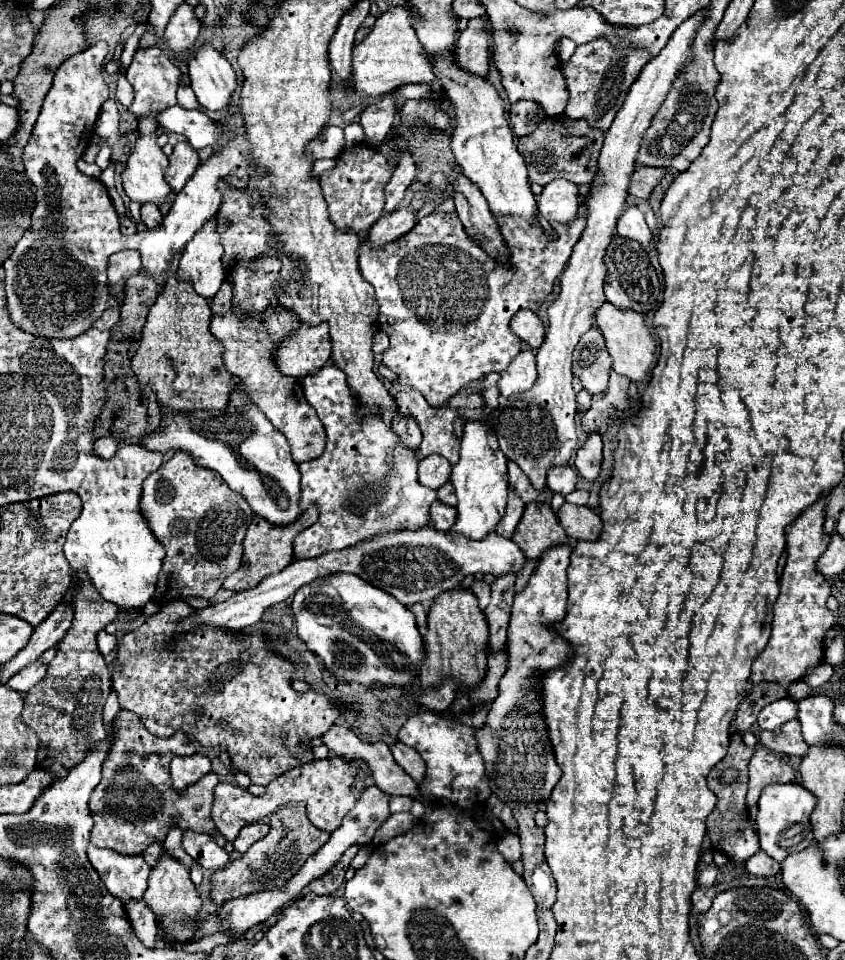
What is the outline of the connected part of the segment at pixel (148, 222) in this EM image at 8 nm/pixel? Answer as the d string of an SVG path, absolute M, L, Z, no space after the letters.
M142 205L140 219L148 229L152 229L152 227L158 227L162 223L162 213L158 211L158 205Z

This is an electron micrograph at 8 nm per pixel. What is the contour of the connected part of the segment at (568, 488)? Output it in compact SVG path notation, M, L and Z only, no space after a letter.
M570 465L552 467L548 471L548 477L546 477L548 489L552 489L554 493L560 493L564 497L576 489L576 481L578 481L578 475Z

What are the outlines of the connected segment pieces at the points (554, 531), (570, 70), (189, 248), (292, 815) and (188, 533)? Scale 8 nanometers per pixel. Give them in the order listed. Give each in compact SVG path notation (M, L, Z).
M528 503L512 539L528 559L538 559L546 549L568 543L568 537L548 503Z
M598 37L590 43L578 45L570 61L562 63L562 75L566 79L568 103L564 115L570 119L584 119L594 129L608 131L618 113L630 85L640 75L640 69L648 63L648 53L644 49L616 49L604 37Z
M216 217L204 223L204 229L200 229L200 233L196 233L196 237L184 247L178 269L180 279L192 279L196 293L204 295L206 299L212 299L218 293L226 277L222 263L224 249L220 245L216 225Z
M304 803L288 805L276 811L270 817L270 833L262 837L258 843L254 843L242 857L234 859L232 863L228 863L224 869L218 869L210 877L210 897L214 905L222 907L230 899L260 893L264 889L282 889L304 865L304 861L312 853L316 853L320 845L324 845L324 841L328 841L328 837L328 831L320 831L308 821Z
M176 451L170 461L162 463L144 481L140 509L142 509L142 515L146 517L146 521L150 523L152 533L166 549L166 557L162 563L162 571L158 575L158 585L156 585L156 601L166 603L166 601L174 601L174 599L184 599L188 595L210 599L222 587L224 579L228 575L232 575L236 569L240 569L242 541L244 541L246 529L248 529L254 513L252 513L248 501L244 501L244 497L240 497L236 491L232 491L218 473L212 473L212 471L206 471L204 467L194 465L194 461L188 453Z

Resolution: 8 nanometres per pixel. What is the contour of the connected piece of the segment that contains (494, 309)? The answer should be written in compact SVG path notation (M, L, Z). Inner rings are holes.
M432 213L428 217L422 217L412 231L408 231L404 237L380 247L380 249L374 249L370 247L370 243L366 243L366 239L360 241L360 247L358 247L358 265L360 265L360 273L362 277L372 283L374 291L376 291L376 301L378 301L378 331L384 331L388 333L390 337L390 347L382 353L382 363L394 371L398 375L398 381L394 383L394 389L400 391L400 389L406 389L406 387L414 387L422 393L422 397L432 405L432 407L442 407L454 393L458 393L464 385L468 385L470 381L474 379L482 379L484 375L496 371L504 371L508 367L508 363L512 361L514 355L518 355L520 351L520 339L512 333L510 329L510 319L520 311L520 309L530 309L530 311L536 311L544 299L552 293L552 287L554 287L554 281L556 277L562 273L564 265L568 263L570 255L572 255L572 249L576 245L576 241L580 239L580 233L584 231L584 215L578 215L576 221L570 221L568 225L560 225L560 239L556 241L550 241L544 231L542 231L542 225L528 225L528 221L521 217L496 217L496 221L499 225L499 230L504 237L504 243L510 251L510 257L508 257L508 263L510 265L502 265L500 261L492 259L478 241L472 241L472 237L468 237L464 233L464 225L460 225L460 219L456 217L456 213Z

